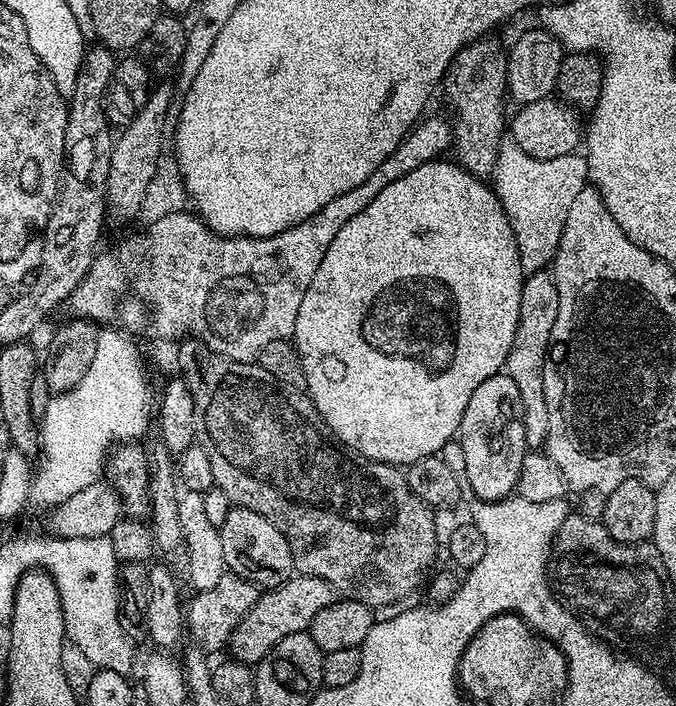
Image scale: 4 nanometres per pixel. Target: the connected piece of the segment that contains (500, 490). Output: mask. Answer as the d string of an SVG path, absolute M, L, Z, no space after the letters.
M501 370L491 380L482 382L470 402L466 402L466 414L462 414L458 439L462 446L462 458L466 462L463 479L472 487L477 501L503 500L516 491L518 470L522 470L522 458L528 448L524 437L524 411L518 386Z

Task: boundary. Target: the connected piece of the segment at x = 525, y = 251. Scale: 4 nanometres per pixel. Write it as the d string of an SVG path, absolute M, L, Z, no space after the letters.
M508 138L498 150L490 180L510 222L510 230L514 230L522 270L525 274L545 271L556 258L570 205L589 183L587 159L580 154L562 158L534 158L526 154L526 150L522 150L515 140Z

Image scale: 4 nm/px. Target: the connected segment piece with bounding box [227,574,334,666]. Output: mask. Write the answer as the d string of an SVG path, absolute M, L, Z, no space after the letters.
M293 574L286 582L282 582L282 586L261 591L246 618L234 626L234 634L228 639L227 651L231 659L241 660L249 666L259 664L266 654L270 654L270 650L274 650L274 646L278 646L278 642L282 642L282 638L286 638L286 634L309 631L314 614L330 606L333 599L332 587L317 576Z

